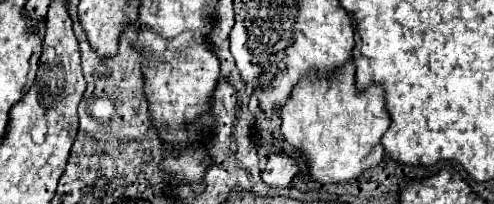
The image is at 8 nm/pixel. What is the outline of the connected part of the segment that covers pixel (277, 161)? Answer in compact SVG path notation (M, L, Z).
M282 152L270 154L266 168L262 172L262 180L264 180L264 184L268 184L272 188L286 188L286 186L290 186L296 172L298 172L296 160L292 160L290 156L286 156Z

